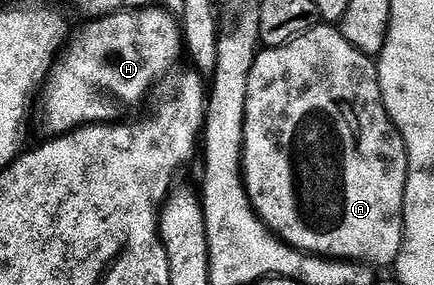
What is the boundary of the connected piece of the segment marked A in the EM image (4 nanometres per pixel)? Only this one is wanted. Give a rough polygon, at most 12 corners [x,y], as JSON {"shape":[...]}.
{"shape":[[318,23],[262,48],[244,173],[308,254],[392,266],[409,152],[374,58]]}

